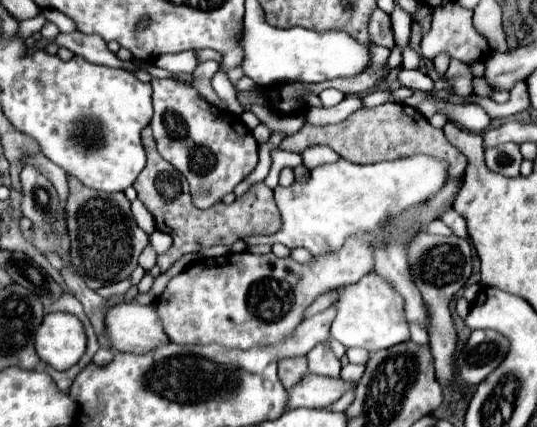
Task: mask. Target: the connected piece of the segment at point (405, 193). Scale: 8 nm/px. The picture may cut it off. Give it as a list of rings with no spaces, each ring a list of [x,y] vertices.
[[[412,155],[412,157],[402,157],[402,159],[394,159],[394,161],[382,161],[382,163],[372,163],[372,165],[358,165],[358,163],[350,163],[346,159],[338,159],[336,163],[324,163],[318,165],[311,172],[310,181],[308,183],[300,183],[295,181],[289,187],[277,186],[273,192],[276,195],[276,205],[280,209],[282,215],[282,227],[274,233],[274,235],[256,235],[256,237],[246,237],[246,245],[274,245],[274,243],[282,243],[290,249],[296,247],[304,247],[308,249],[312,255],[326,255],[326,253],[334,253],[338,251],[344,241],[352,235],[356,237],[366,237],[366,243],[370,243],[374,247],[374,273],[378,273],[380,277],[384,277],[404,299],[404,313],[406,319],[410,323],[418,323],[424,329],[430,327],[430,313],[428,313],[428,305],[424,303],[416,283],[410,277],[410,261],[408,259],[408,245],[419,234],[420,230],[415,231],[405,241],[400,243],[394,242],[390,237],[388,225],[390,219],[394,219],[396,215],[424,205],[432,195],[436,195],[444,183],[448,179],[448,163],[430,155]]]

